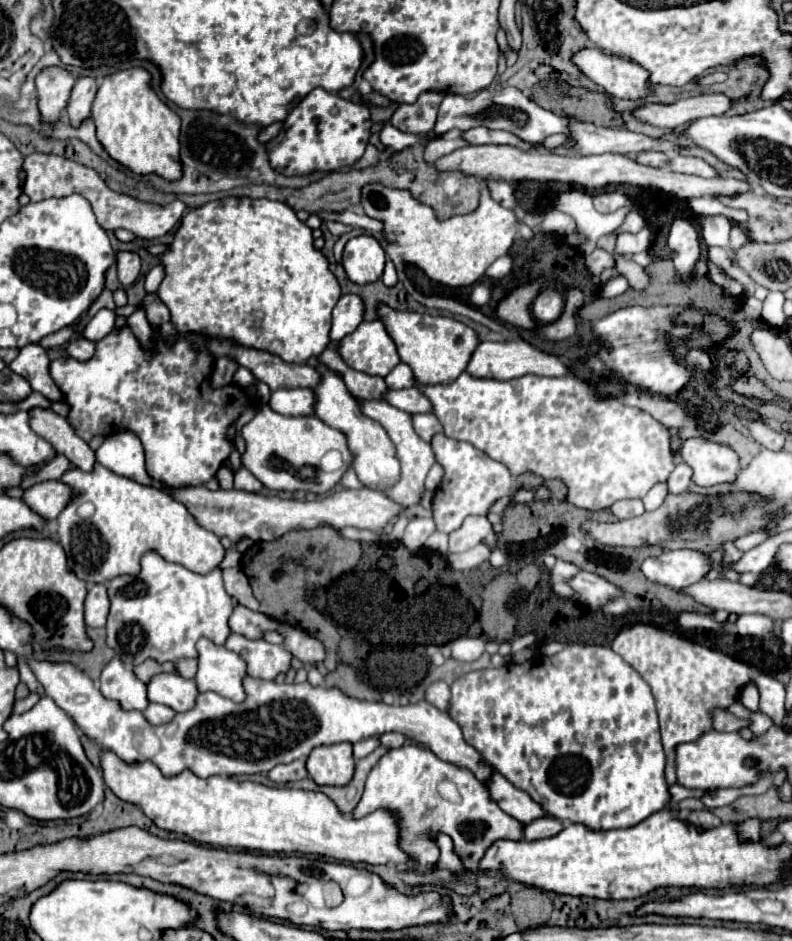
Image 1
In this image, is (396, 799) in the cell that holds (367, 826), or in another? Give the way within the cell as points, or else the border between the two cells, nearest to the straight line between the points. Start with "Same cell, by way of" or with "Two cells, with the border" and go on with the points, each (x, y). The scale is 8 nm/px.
Two cells, with the border (351, 815), (355, 818), (362, 818), (378, 809), (391, 810), (393, 814), (398, 815), (399, 846), (408, 856), (405, 866)

